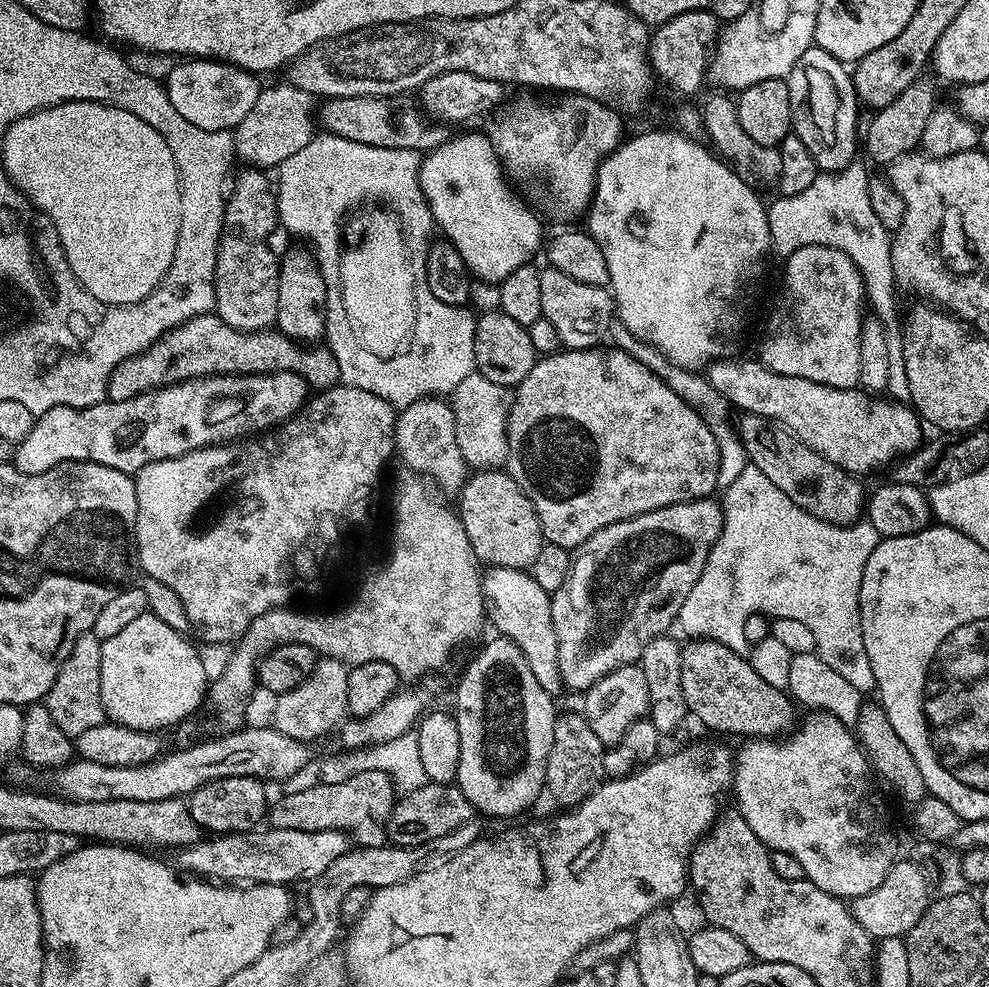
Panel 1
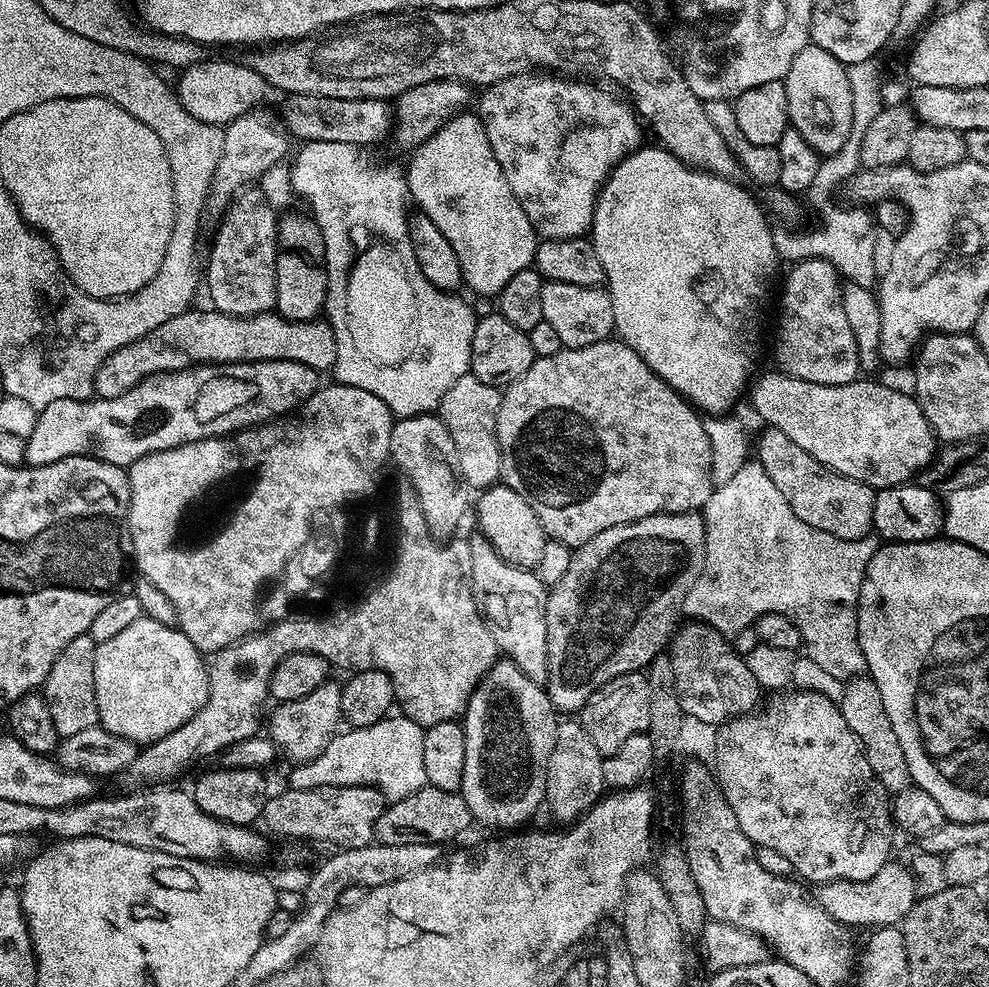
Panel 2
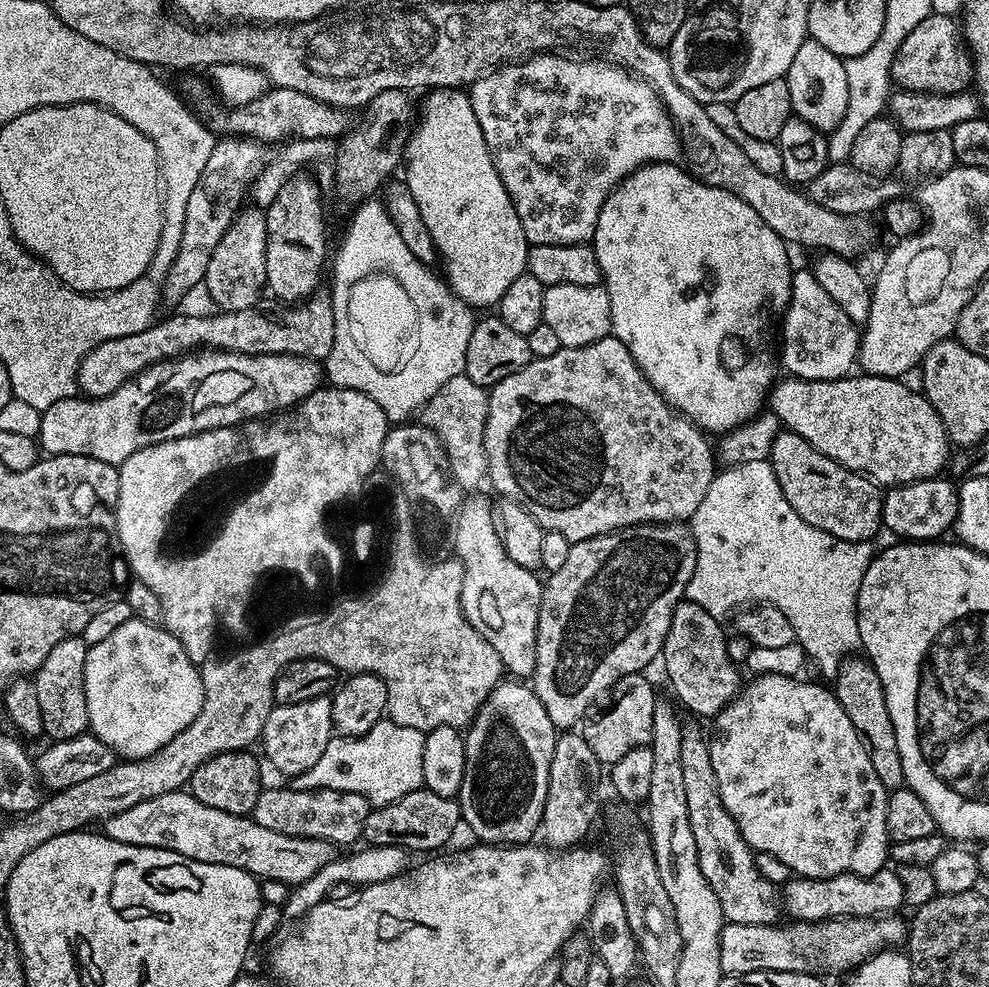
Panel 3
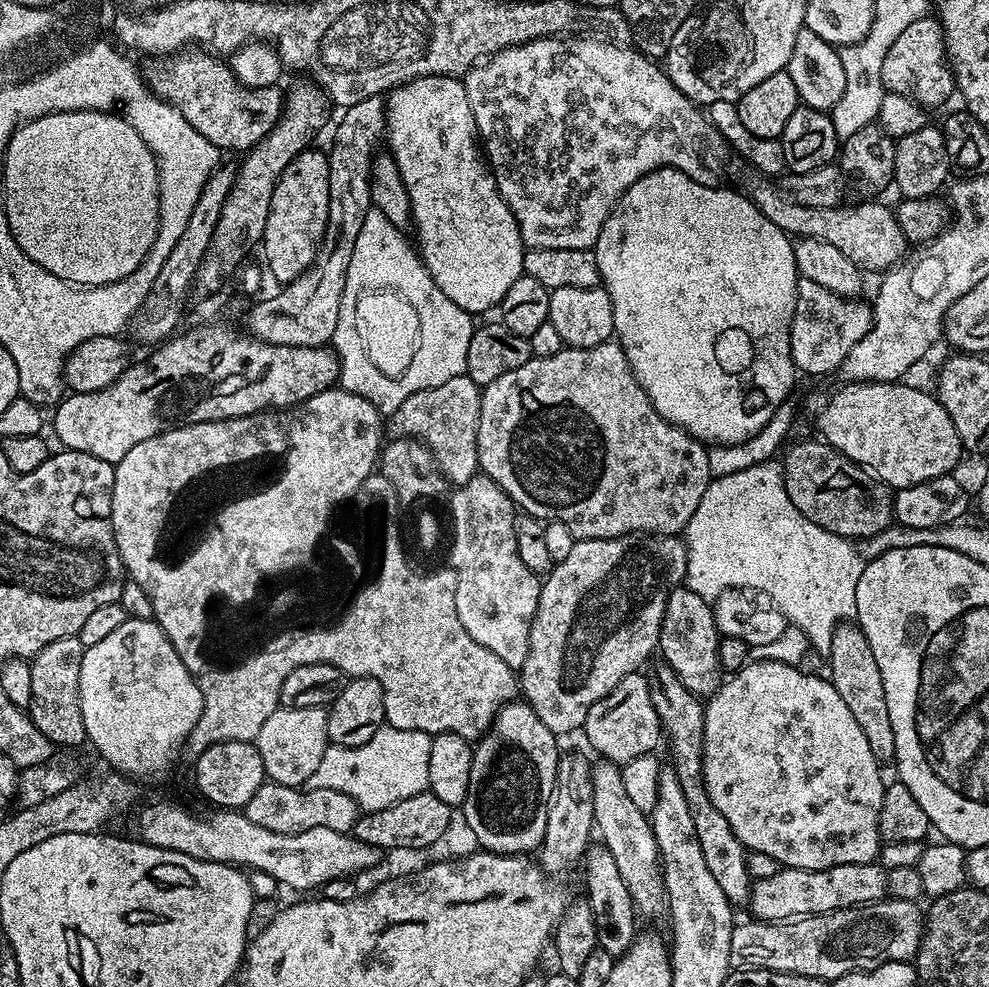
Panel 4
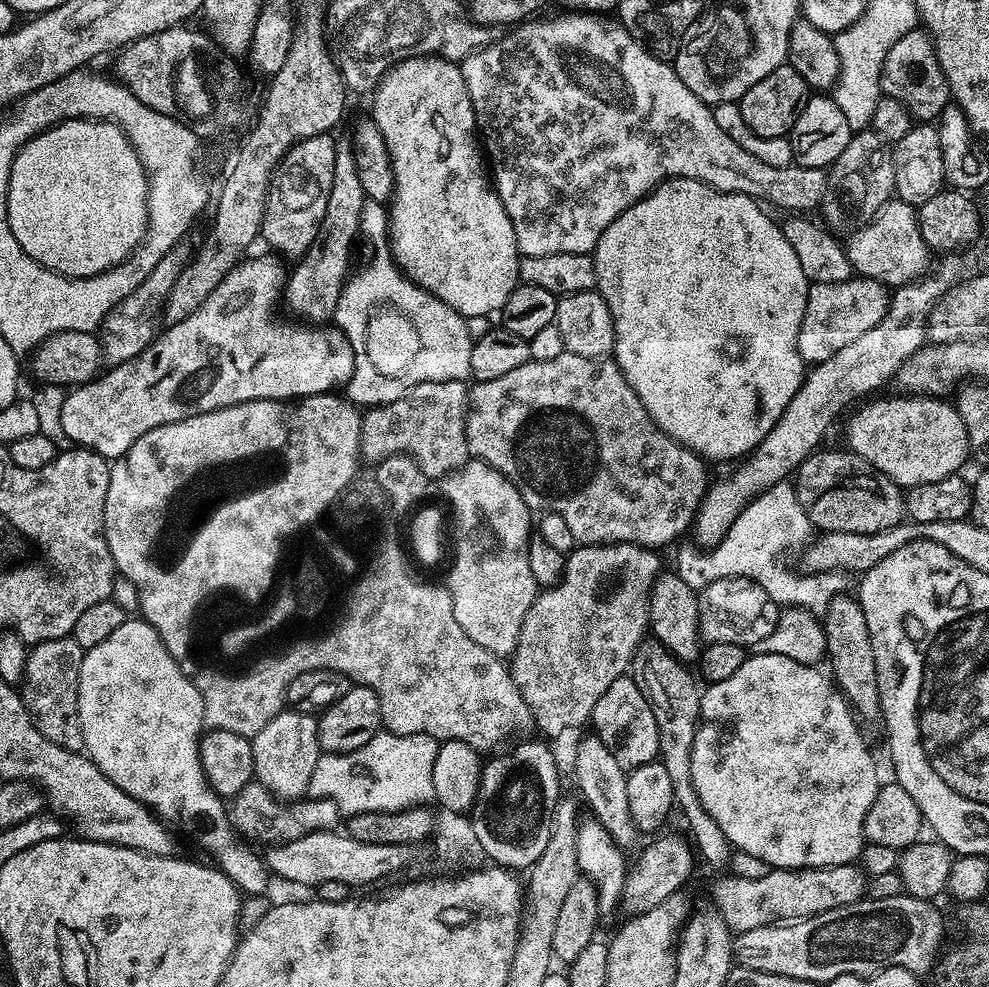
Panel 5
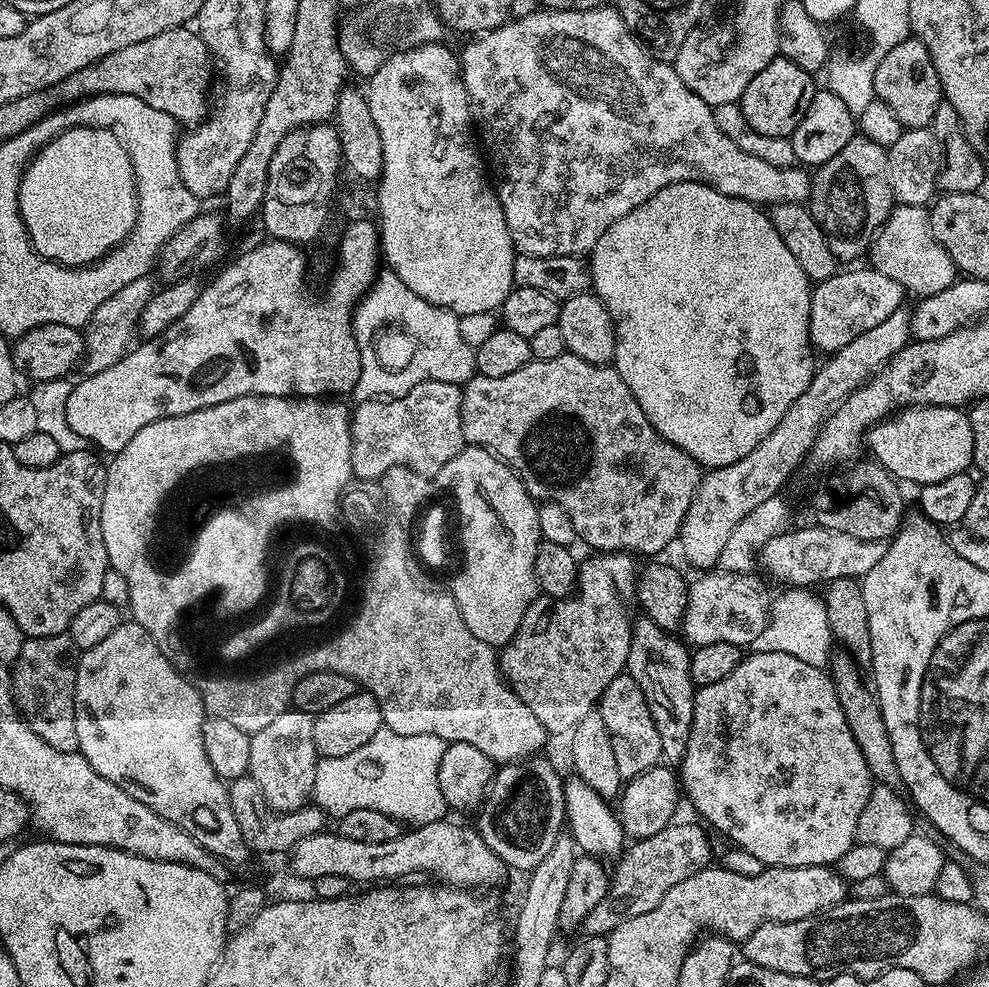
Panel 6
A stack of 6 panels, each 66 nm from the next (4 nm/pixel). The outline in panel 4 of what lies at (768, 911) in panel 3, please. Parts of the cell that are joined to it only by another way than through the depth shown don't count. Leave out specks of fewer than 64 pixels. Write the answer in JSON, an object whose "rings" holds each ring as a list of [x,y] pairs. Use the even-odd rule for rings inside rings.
{"rings":[[[660,666],[650,680],[654,710],[658,710],[658,718],[663,735],[666,737],[666,748],[672,755],[670,767],[678,776],[682,786],[682,794],[686,794],[686,806],[690,806],[690,818],[694,818],[694,834],[698,834],[698,846],[702,846],[702,854],[706,858],[706,866],[710,874],[714,874],[718,886],[722,886],[722,894],[729,904],[739,906],[750,896],[750,877],[746,866],[746,849],[744,843],[730,830],[730,822],[722,818],[722,813],[710,802],[710,794],[706,794],[704,771],[702,770],[702,754],[704,753],[704,704],[701,697],[693,695],[682,686],[678,674],[667,666]]]}

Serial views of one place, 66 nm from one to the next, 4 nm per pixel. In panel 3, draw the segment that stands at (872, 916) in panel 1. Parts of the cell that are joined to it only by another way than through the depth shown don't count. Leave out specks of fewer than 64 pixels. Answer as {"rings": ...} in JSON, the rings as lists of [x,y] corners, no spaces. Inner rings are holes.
{"rings":[[[885,866],[872,876],[856,876],[853,872],[830,878],[793,878],[783,885],[782,908],[793,921],[835,920],[838,916],[883,916],[903,909],[904,891],[899,871]]]}

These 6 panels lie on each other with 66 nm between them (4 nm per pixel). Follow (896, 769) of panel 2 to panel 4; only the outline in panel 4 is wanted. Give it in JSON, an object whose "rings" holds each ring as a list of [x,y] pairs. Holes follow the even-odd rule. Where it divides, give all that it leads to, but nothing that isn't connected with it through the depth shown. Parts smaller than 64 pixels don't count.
{"rings":[[[845,622],[837,628],[834,642],[828,653],[828,668],[834,690],[838,690],[842,702],[854,714],[862,734],[866,734],[866,742],[870,742],[870,750],[874,750],[874,758],[881,762],[892,762],[896,759],[894,746],[894,726],[890,726],[890,709],[886,706],[886,690],[882,690],[882,670],[878,670],[878,662],[874,662],[874,654],[870,651],[870,642],[862,634],[859,626]]]}

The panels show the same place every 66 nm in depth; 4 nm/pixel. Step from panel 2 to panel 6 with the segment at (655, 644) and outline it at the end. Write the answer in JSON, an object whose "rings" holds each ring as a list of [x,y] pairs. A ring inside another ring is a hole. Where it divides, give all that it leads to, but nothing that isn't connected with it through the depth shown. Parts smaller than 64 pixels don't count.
{"rings":[[[602,552],[592,554],[589,560],[581,559],[578,564],[576,588],[588,588],[585,596],[577,600],[573,598],[553,598],[541,595],[533,600],[526,610],[514,638],[509,644],[503,645],[498,656],[501,673],[508,685],[530,706],[534,718],[542,722],[542,726],[549,734],[556,732],[571,733],[573,728],[582,722],[582,718],[589,716],[599,705],[600,695],[618,678],[628,667],[630,654],[630,638],[632,637],[633,617],[628,617],[628,608],[620,597],[631,597],[633,585],[638,580],[638,568],[631,555],[627,552]]]}

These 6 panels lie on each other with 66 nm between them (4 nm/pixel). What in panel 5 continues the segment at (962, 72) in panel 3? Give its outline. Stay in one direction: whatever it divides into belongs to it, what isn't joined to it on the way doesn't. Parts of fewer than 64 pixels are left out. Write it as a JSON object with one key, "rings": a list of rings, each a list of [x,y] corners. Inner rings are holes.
{"rings":[[[917,30],[898,38],[894,46],[890,46],[890,54],[886,54],[886,62],[880,75],[880,91],[890,98],[898,98],[902,106],[906,106],[913,117],[920,122],[935,121],[942,110],[950,103],[948,83],[944,77],[942,66],[936,57],[936,48],[927,31]]]}

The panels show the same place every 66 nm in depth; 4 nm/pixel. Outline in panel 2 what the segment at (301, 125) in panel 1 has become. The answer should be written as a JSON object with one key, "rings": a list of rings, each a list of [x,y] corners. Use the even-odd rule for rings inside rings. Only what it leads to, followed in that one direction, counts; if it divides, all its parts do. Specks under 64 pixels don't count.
{"rings":[[[253,110],[223,125],[222,154],[216,158],[212,189],[208,191],[207,207],[223,213],[234,196],[245,188],[255,185],[284,155],[287,157],[290,137],[287,128],[272,112]]]}

